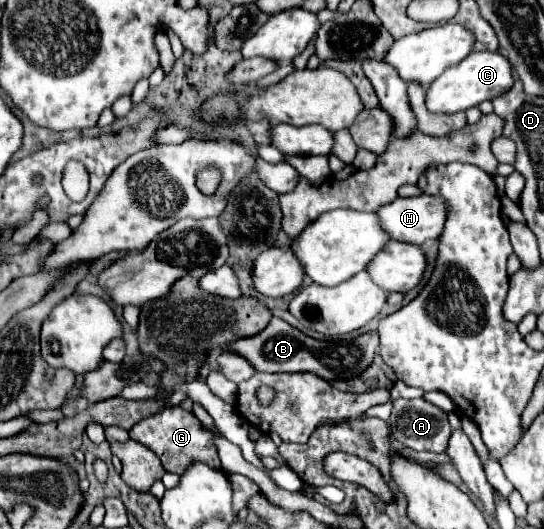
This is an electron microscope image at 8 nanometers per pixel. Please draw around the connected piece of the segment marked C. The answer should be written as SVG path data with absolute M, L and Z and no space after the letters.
M472 52L462 64L456 64L454 68L448 68L434 84L430 84L426 94L426 106L430 112L464 112L472 106L478 106L484 100L492 100L504 92L508 92L514 84L514 72L510 68L510 62L498 54L498 52Z

